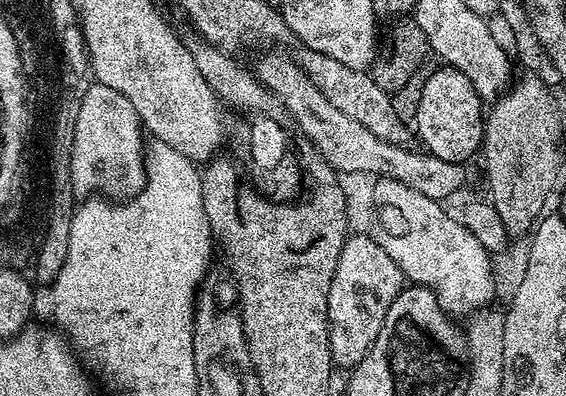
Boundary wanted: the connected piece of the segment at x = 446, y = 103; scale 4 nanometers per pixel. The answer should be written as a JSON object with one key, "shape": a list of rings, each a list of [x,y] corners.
{"shape":[[[449,65],[443,69],[433,69],[422,88],[422,100],[418,100],[418,112],[414,119],[414,134],[420,137],[419,145],[427,153],[438,156],[438,160],[464,164],[467,158],[481,153],[486,110],[474,84],[470,84],[462,72]]]}

